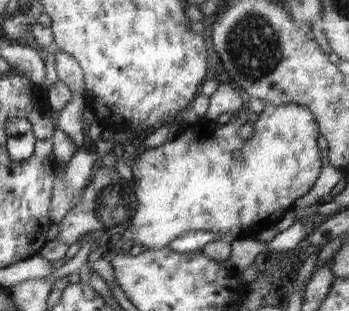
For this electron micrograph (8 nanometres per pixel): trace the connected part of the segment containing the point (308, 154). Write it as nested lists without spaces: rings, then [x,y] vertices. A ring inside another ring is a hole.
[[[296,102],[278,106],[264,103],[264,109],[258,114],[241,110],[234,115],[229,122],[221,125],[217,121],[206,119],[206,117],[198,117],[195,122],[192,122],[189,125],[182,124],[176,126],[173,129],[172,136],[164,142],[164,144],[154,148],[138,149],[138,161],[131,165],[133,173],[132,185],[137,197],[138,205],[133,213],[132,224],[128,229],[122,231],[120,243],[128,240],[132,241],[133,245],[145,245],[148,250],[159,250],[168,247],[170,243],[174,243],[176,239],[183,236],[186,232],[200,230],[218,232],[229,237],[229,241],[233,241],[232,236],[234,236],[234,239],[240,237],[256,237],[260,232],[264,232],[264,229],[275,227],[280,219],[282,219],[282,215],[284,215],[288,209],[292,209],[294,201],[296,201],[298,197],[306,195],[306,193],[312,189],[312,185],[316,183],[316,179],[318,179],[318,175],[320,175],[322,157],[320,157],[320,149],[318,149],[318,145],[316,145],[316,143],[318,143],[316,139],[318,139],[318,135],[320,135],[320,133],[318,133],[318,126],[315,117],[312,116],[312,112],[310,112],[310,108],[308,108],[308,106],[296,104]],[[246,122],[252,122],[252,124],[254,124],[254,133],[252,133],[252,137],[248,137],[248,139],[244,139],[244,137],[238,135],[238,128]],[[234,151],[240,151],[240,156],[234,157]]]

